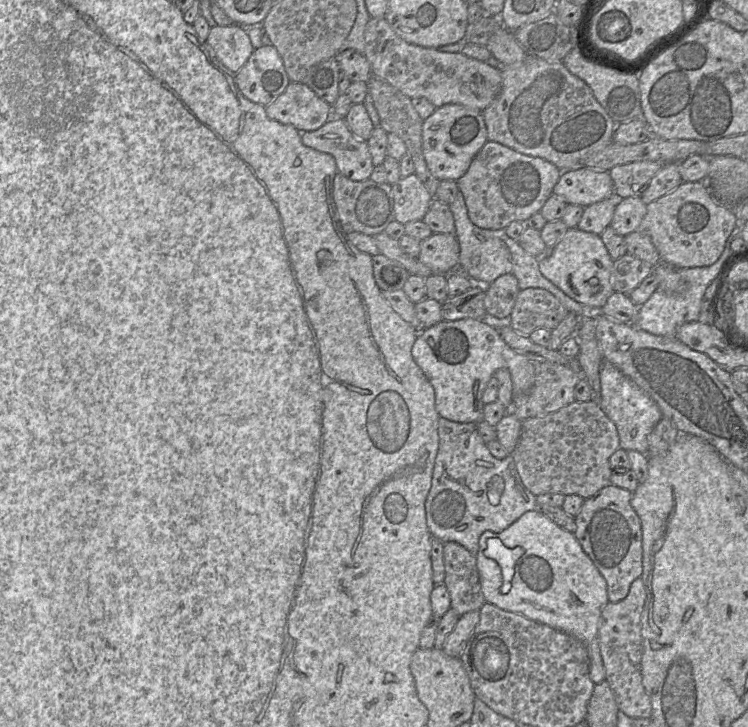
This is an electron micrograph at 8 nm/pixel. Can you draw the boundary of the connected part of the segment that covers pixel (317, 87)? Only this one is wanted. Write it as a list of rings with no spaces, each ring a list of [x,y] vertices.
[[[337,58],[327,59],[309,69],[303,84],[306,84],[319,98],[333,105],[340,95],[338,91],[340,70]]]

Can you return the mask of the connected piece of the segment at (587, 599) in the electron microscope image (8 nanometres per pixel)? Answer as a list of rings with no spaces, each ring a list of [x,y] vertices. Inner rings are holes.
[[[536,508],[502,532],[483,532],[475,557],[486,602],[578,638],[588,650],[592,682],[605,680],[598,629],[601,611],[609,603],[607,584],[574,533],[561,528]]]

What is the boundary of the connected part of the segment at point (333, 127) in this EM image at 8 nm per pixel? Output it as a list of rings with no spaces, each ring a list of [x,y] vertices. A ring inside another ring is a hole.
[[[332,116],[323,126],[315,131],[301,132],[302,143],[309,148],[333,156],[337,171],[352,181],[364,181],[370,178],[373,171],[368,144],[358,139],[348,128],[345,118]]]

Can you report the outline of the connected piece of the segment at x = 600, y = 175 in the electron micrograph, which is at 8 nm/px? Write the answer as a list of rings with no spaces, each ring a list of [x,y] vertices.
[[[590,168],[561,171],[561,176],[553,188],[552,194],[559,196],[566,204],[587,207],[613,196],[613,182],[609,171]]]

